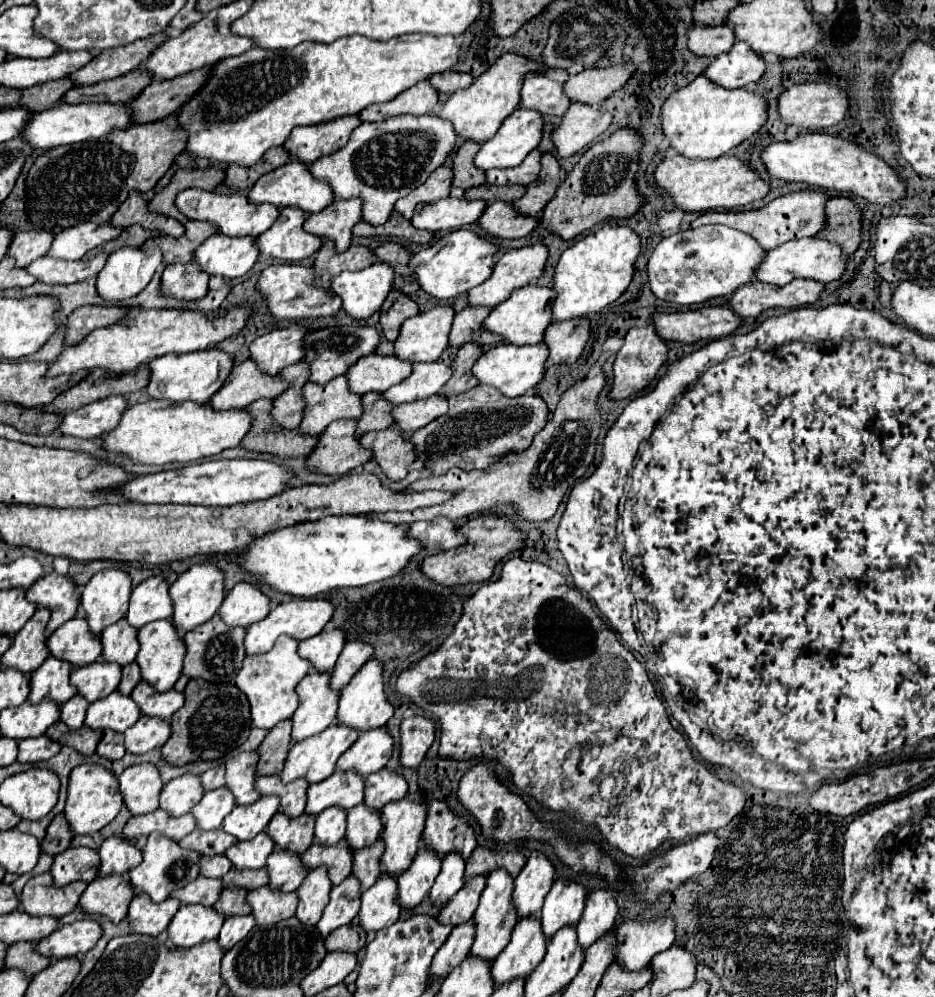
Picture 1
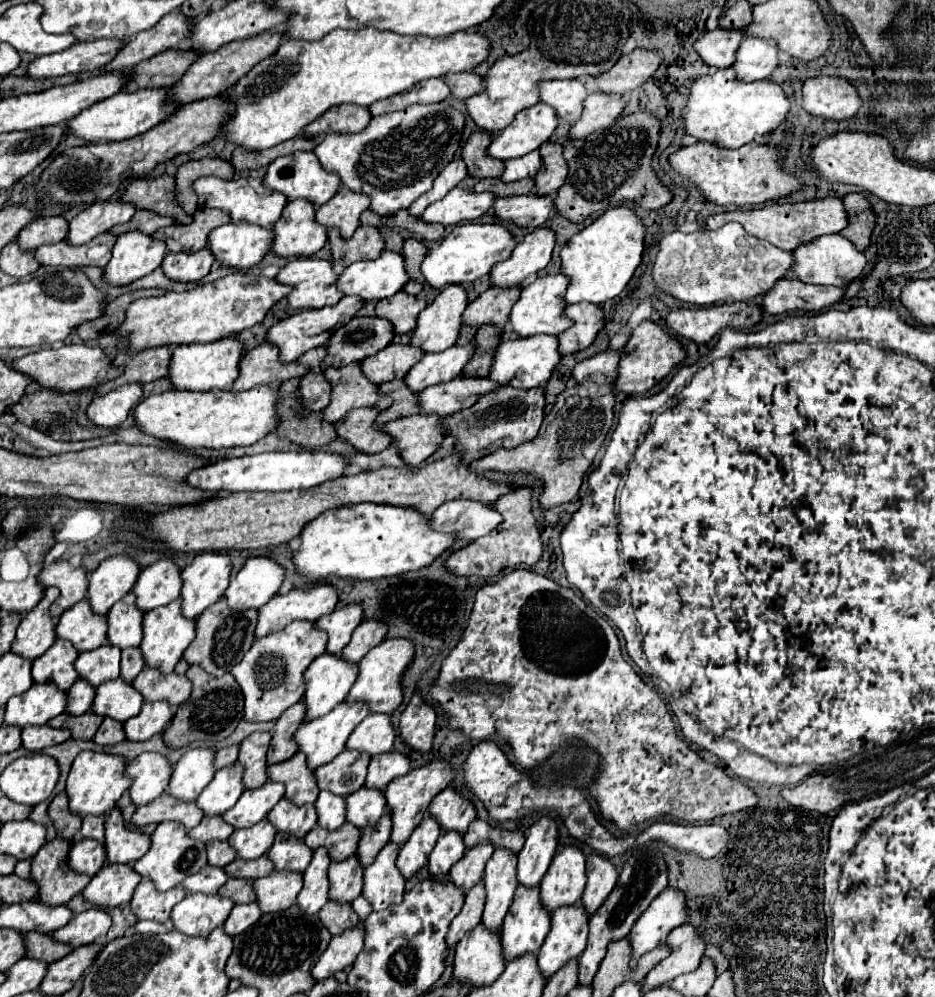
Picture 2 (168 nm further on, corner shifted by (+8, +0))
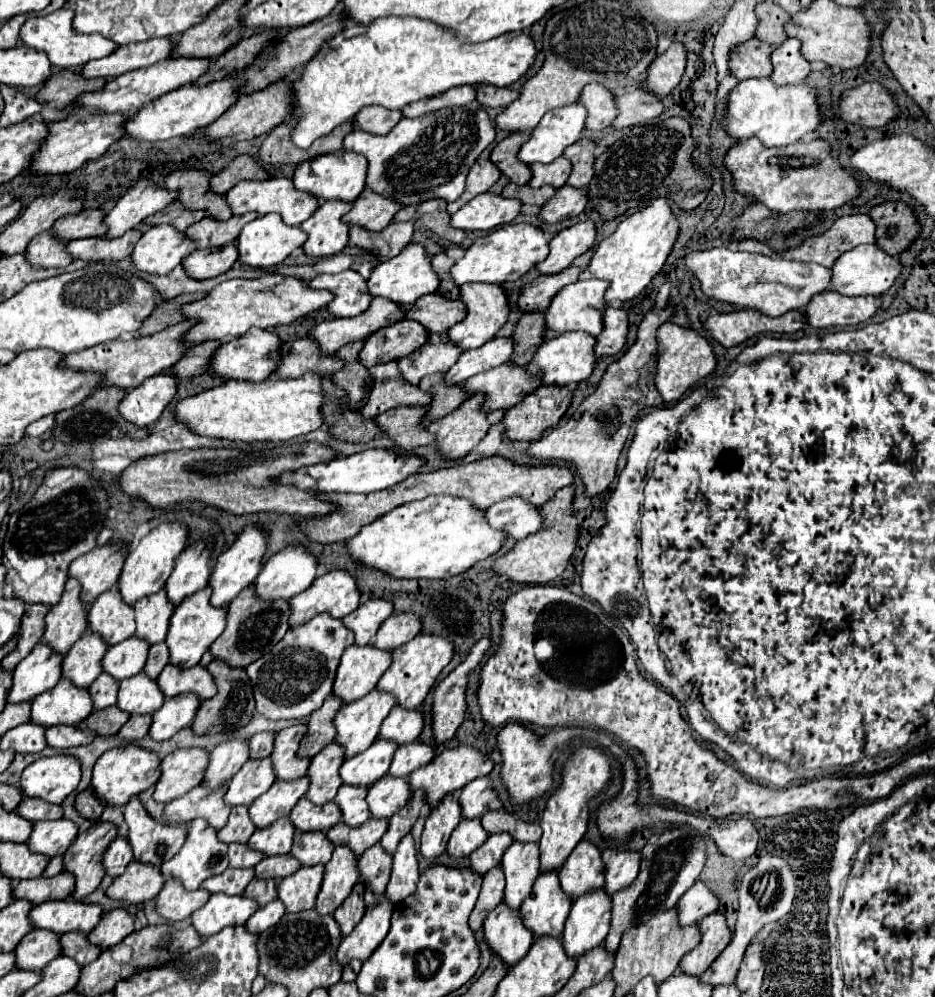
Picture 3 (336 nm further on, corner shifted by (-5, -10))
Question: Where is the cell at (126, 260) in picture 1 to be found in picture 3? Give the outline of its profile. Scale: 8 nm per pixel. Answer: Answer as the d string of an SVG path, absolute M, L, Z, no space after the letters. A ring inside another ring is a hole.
M157 224L137 242L133 264L147 274L169 274L193 248L191 238L177 232L171 224Z

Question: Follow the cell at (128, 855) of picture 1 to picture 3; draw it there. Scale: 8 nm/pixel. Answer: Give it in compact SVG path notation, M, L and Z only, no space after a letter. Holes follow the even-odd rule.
M131 798L131 802L127 802L125 822L129 824L129 842L135 860L151 862L155 866L171 860L181 850L187 836L183 826L151 818L139 798Z

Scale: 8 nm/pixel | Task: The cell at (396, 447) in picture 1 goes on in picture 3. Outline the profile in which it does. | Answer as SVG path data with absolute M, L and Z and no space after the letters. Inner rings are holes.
M469 398L459 410L427 426L427 430L437 434L435 444L453 460L467 456L491 428L487 414L479 410L479 402L483 402L483 398Z

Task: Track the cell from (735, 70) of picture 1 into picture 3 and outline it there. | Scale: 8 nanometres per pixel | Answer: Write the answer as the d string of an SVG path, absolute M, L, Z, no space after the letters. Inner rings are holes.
M789 38L781 46L777 46L771 54L771 62L773 62L771 80L777 84L801 84L811 72L809 62L803 58L799 50L797 38Z

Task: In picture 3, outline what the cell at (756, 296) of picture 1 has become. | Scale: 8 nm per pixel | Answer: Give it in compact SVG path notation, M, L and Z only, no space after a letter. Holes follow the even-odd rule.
M827 290L811 298L805 308L807 322L815 328L833 328L833 326L857 326L877 314L881 300L875 296L843 296L839 292Z

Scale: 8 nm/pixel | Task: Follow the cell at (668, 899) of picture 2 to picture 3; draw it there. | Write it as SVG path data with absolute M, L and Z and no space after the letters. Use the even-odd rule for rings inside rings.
M695 882L687 894L679 900L679 920L681 924L695 924L701 922L707 914L717 912L719 908L719 898L707 888L705 882Z

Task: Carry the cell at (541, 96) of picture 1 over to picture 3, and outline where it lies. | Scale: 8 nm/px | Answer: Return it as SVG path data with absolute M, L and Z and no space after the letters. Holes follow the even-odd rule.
M587 84L583 88L581 100L579 100L589 116L587 116L587 128L589 130L605 130L613 124L615 114L619 112L615 106L615 96L613 92L609 92L605 86L599 84Z

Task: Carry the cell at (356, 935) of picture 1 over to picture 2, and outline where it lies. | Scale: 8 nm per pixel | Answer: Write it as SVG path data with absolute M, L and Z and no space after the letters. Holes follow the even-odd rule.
M326 902L326 906L320 910L320 920L332 936L340 936L350 928L356 928L358 924L358 916L354 914L350 904L334 904L334 902Z

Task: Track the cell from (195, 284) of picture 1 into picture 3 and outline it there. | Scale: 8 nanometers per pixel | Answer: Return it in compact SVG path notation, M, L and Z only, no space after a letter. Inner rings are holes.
M233 240L227 246L219 246L215 250L193 250L185 258L183 268L191 278L205 280L227 272L237 262L237 258L239 258L237 240Z

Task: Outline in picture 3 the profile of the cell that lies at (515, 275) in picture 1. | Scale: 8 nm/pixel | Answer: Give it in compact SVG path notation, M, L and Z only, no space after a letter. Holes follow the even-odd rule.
M583 220L573 224L571 228L561 230L549 244L549 256L537 264L541 274L557 274L573 264L577 256L589 250L595 242L597 228L595 222Z

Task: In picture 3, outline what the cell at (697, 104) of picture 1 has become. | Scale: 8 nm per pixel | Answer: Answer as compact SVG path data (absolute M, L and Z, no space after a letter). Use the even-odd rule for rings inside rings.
M751 78L739 82L729 94L729 106L725 116L725 128L729 136L737 140L759 138L765 146L787 146L801 140L807 132L813 132L821 124L821 110L817 88L809 84L777 86L771 78Z

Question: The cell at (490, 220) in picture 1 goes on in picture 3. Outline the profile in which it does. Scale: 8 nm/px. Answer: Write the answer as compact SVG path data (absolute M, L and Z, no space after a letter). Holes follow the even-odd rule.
M563 186L557 190L557 194L541 208L539 218L543 222L561 222L579 216L585 212L589 204L587 190L585 188L573 188L573 186Z

